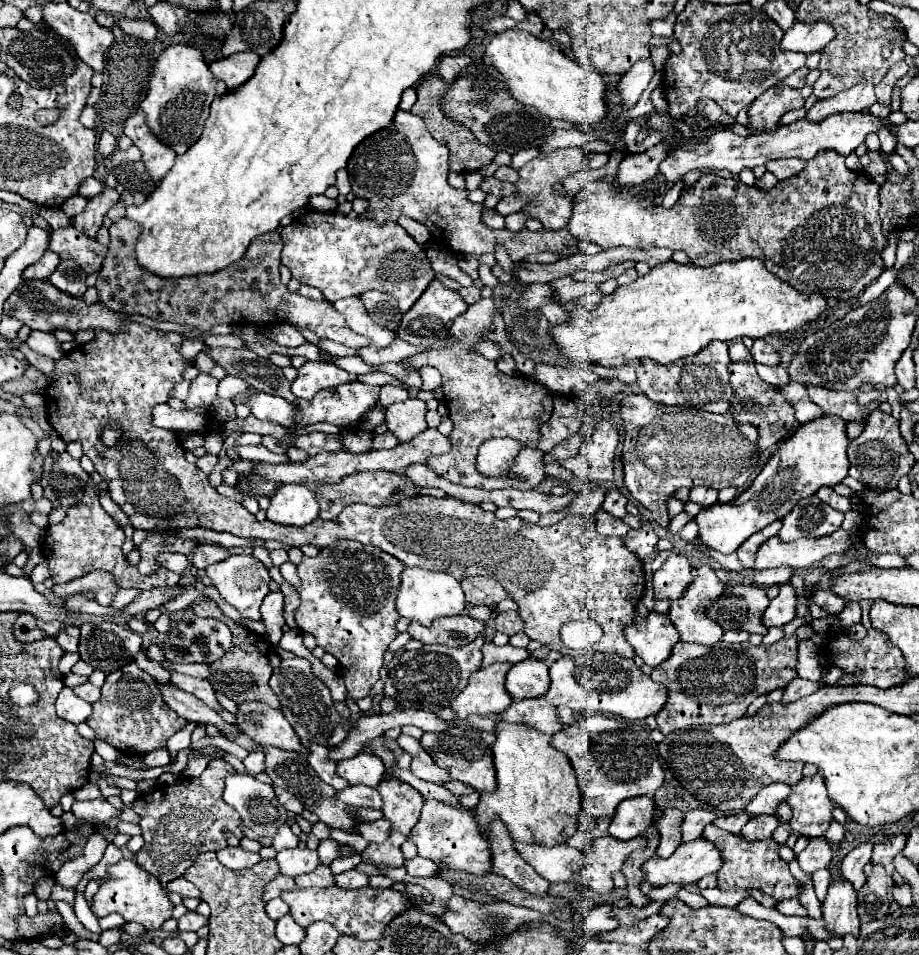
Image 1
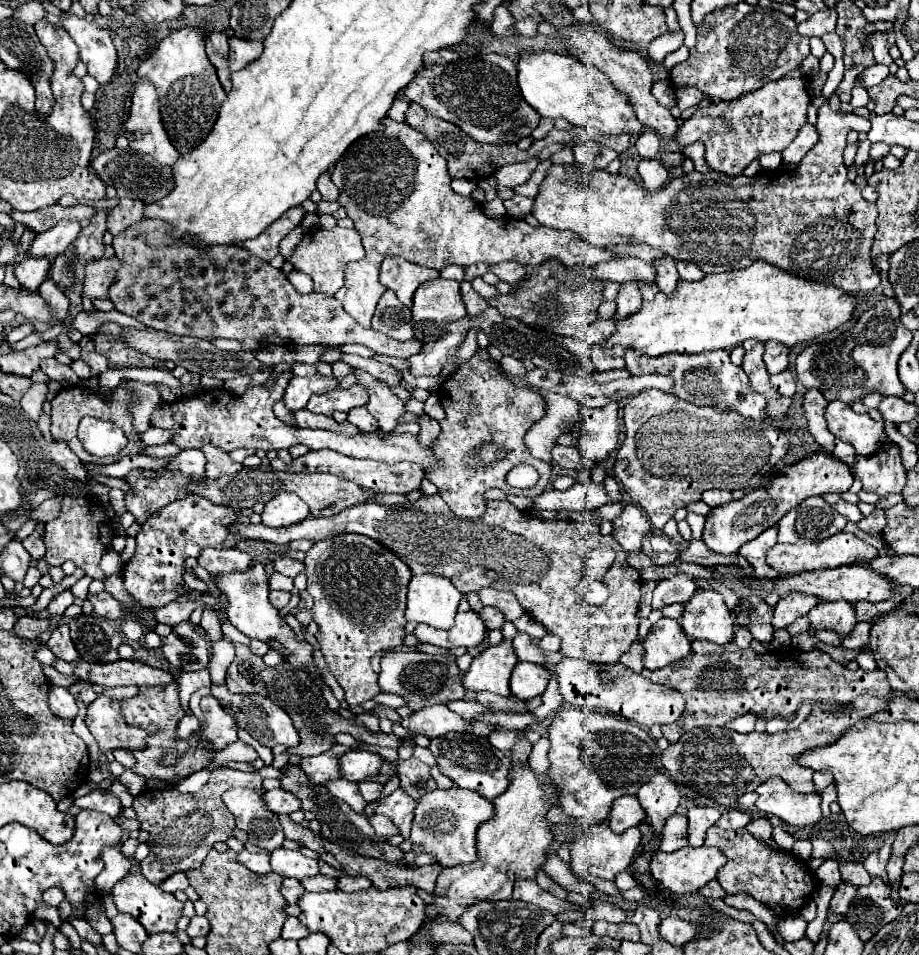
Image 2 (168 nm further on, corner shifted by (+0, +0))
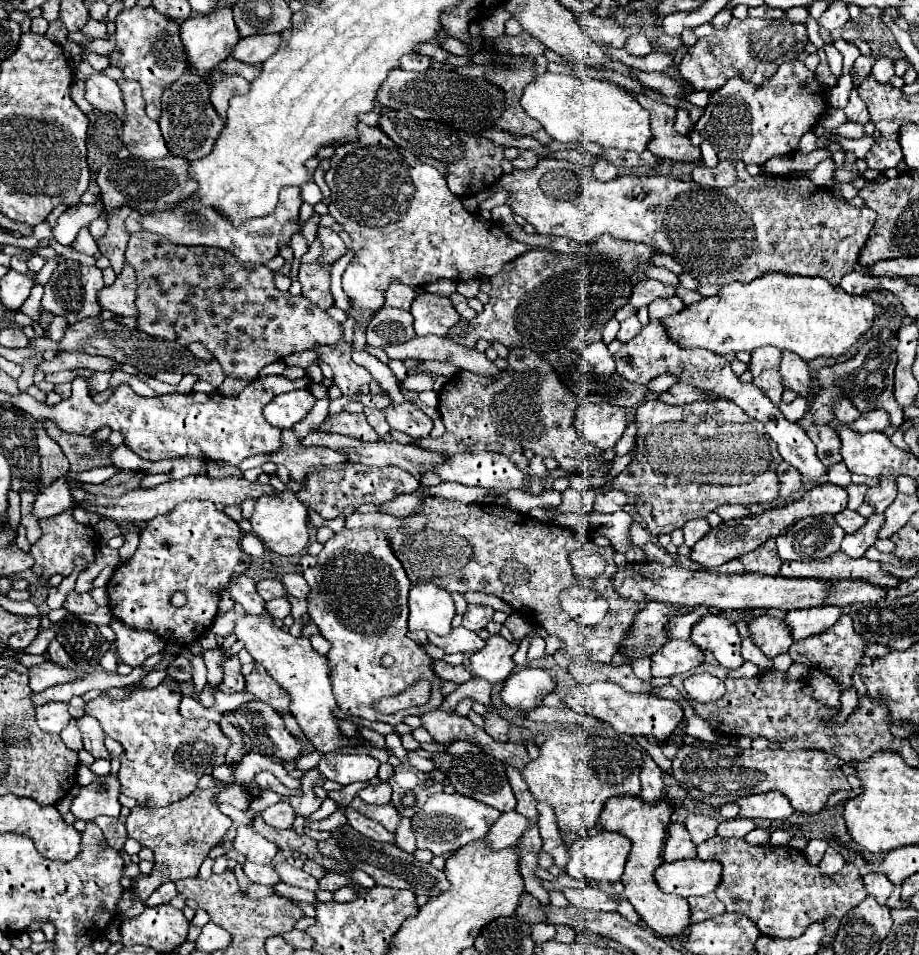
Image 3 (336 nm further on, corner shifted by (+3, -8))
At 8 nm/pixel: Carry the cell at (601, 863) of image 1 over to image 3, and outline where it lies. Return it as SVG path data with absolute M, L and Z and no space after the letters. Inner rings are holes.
M617 832L579 838L569 846L571 860L565 866L565 874L575 880L593 878L597 882L617 882L621 880L631 848L633 842Z

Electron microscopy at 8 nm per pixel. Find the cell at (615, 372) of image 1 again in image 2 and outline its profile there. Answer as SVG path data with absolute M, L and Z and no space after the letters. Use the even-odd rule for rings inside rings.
M602 344L592 346L592 362L598 372L604 370L614 370L614 368L624 368L624 348L622 346L612 346L604 348Z

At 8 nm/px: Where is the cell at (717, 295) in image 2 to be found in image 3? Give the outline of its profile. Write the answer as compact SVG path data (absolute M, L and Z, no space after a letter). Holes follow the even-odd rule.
M763 274L749 284L731 282L723 286L715 296L701 298L695 304L687 304L681 314L673 318L661 318L659 322L667 330L669 338L681 348L705 348L715 354L737 354L739 350L753 352L761 346L775 346L779 350L791 350L803 360L817 356L841 356L857 338L869 330L873 318L879 314L879 306L867 296L851 296L839 286L831 286L825 278L805 278L787 274Z

